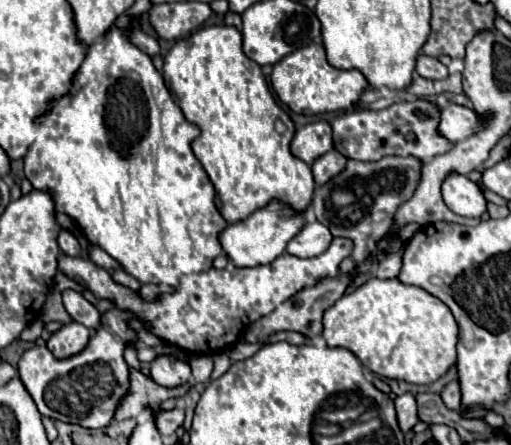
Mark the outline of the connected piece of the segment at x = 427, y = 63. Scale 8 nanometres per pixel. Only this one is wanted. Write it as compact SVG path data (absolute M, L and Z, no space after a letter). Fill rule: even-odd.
M420 55L416 61L416 73L426 77L426 79L444 79L448 75L446 65L442 65L436 57L428 57L428 55Z

